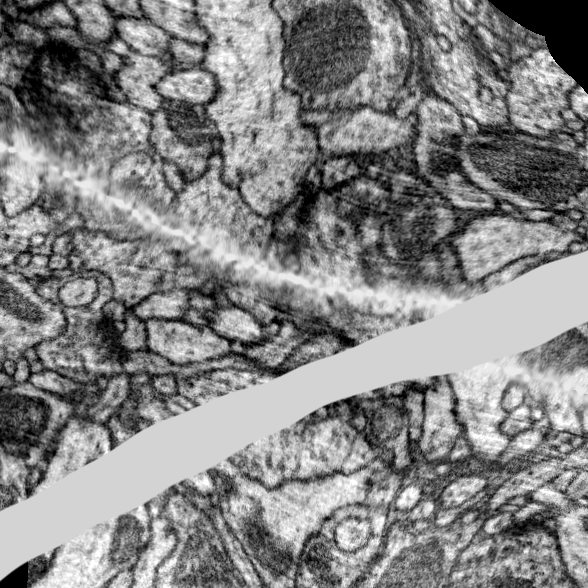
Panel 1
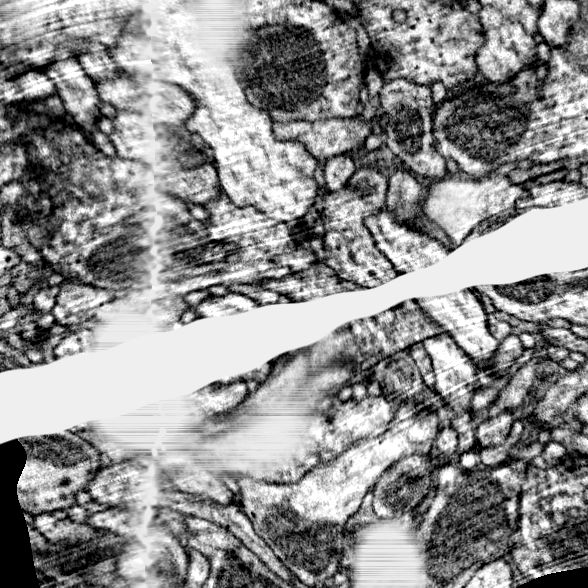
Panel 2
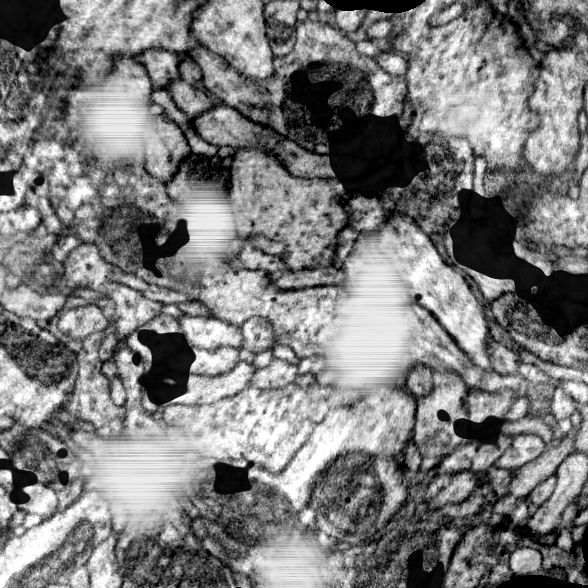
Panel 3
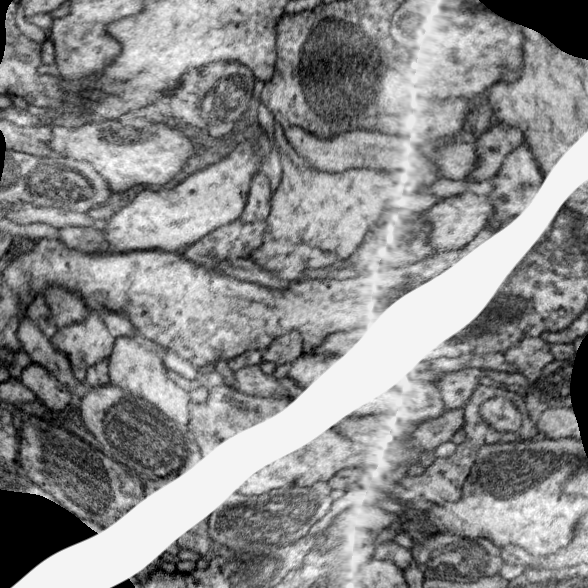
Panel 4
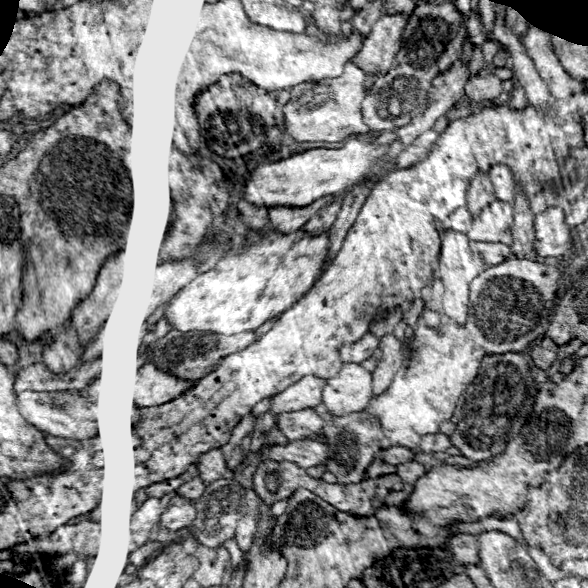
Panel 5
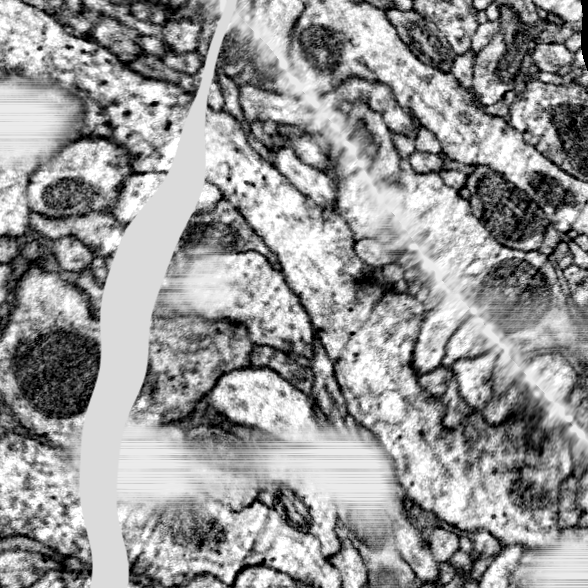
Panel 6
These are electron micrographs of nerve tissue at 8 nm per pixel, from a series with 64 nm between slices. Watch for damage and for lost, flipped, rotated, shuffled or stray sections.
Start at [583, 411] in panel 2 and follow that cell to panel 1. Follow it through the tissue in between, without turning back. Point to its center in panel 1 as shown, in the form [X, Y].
[562, 481]

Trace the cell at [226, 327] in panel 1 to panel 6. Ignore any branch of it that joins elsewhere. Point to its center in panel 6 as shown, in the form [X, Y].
[314, 183]

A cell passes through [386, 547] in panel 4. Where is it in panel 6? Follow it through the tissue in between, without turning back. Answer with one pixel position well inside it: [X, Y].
[463, 70]

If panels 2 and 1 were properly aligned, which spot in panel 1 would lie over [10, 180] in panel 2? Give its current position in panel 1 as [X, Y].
[5, 89]

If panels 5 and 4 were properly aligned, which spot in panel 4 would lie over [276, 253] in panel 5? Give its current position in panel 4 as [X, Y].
[282, 223]

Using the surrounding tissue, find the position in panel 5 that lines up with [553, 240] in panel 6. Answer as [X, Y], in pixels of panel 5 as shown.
[536, 370]

